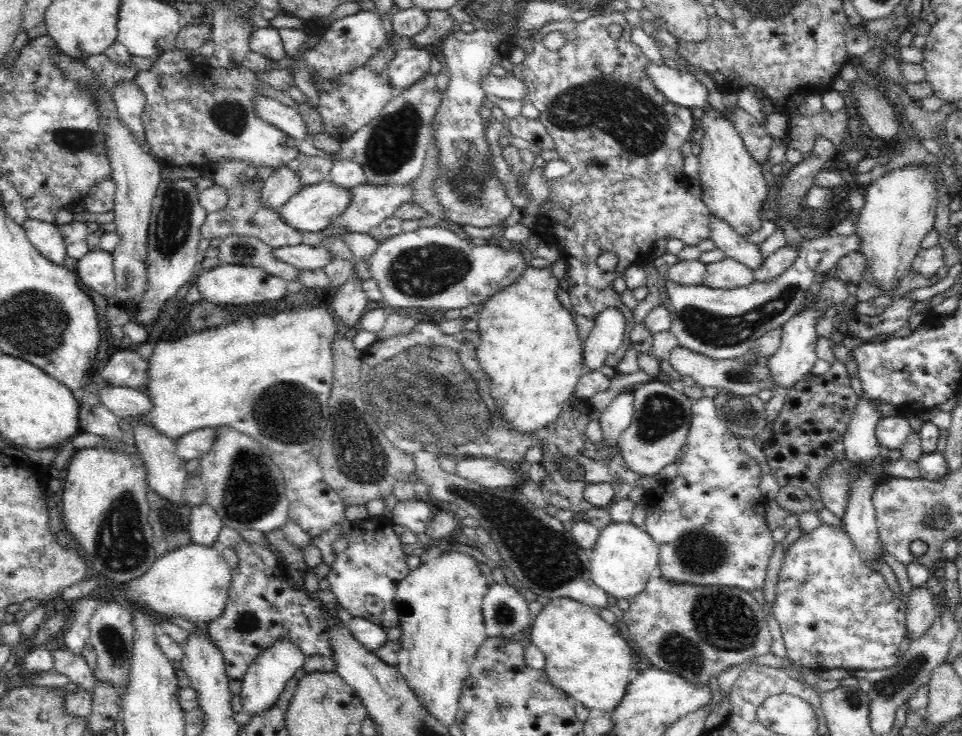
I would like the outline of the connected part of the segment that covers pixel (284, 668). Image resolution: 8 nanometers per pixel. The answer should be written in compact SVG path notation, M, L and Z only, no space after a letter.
M278 638L272 642L272 646L262 650L262 653L252 660L252 664L249 664L249 669L244 675L239 694L244 705L244 712L256 714L256 712L268 710L276 702L277 696L282 694L286 680L292 678L296 670L303 666L305 658L306 655L298 648L298 645L292 644L292 641L287 638Z

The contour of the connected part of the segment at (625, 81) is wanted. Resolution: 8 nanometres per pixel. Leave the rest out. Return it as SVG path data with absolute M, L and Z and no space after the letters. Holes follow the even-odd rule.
M611 10L594 11L594 15L589 16L581 23L574 23L574 21L570 20L552 21L551 23L546 23L533 34L534 52L521 63L524 66L522 80L524 80L528 90L527 100L530 100L538 109L538 112L540 112L538 119L546 127L548 134L554 139L558 156L573 168L572 173L569 175L549 180L551 190L549 199L552 202L563 206L570 213L569 219L563 225L556 225L552 219L548 219L546 216L538 216L532 233L534 232L541 239L548 240L555 245L560 256L562 256L565 261L565 266L570 270L570 279L565 281L563 285L567 288L567 292L570 295L573 312L577 312L579 315L586 317L586 319L594 321L598 317L600 311L613 307L622 311L628 322L630 322L631 325L635 325L633 316L634 310L631 310L624 305L624 302L621 300L621 294L613 288L615 276L624 272L631 263L634 263L641 255L650 256L654 242L660 238L666 238L667 240L670 238L679 238L684 242L685 246L696 246L699 242L710 239L711 226L709 222L711 214L710 211L708 211L708 208L706 208L706 205L702 202L702 199L697 198L690 193L691 178L687 177L683 171L685 156L682 154L681 148L686 141L692 139L692 134L697 126L698 112L692 108L678 106L677 104L670 102L661 94L660 90L656 88L656 85L649 79L649 76L645 71L652 62L644 55L643 50L632 40L632 29L632 25L626 21L623 12L612 12ZM610 24L620 24L620 26L624 28L624 35L621 39L615 41L608 35L606 28L608 28ZM555 30L558 30L558 32L563 34L564 45L558 50L550 51L544 47L542 38L549 32L554 32ZM605 253L614 253L614 255L618 257L618 263L610 272L602 271L597 264L599 257Z

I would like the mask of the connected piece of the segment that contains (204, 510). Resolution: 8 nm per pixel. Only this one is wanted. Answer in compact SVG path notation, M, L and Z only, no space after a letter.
M207 501L192 507L189 518L192 543L214 545L222 528L222 519Z

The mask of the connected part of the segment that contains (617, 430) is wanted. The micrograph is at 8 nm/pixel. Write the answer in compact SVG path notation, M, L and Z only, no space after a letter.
M622 392L600 413L603 439L608 446L617 444L618 436L628 428L634 414L634 394Z

